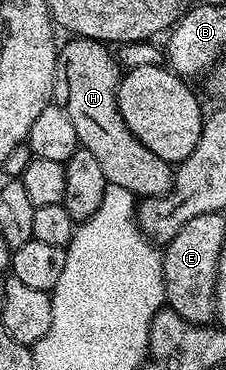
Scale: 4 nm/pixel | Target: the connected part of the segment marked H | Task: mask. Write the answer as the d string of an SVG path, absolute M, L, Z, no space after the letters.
M88 37L70 38L67 46L60 48L57 53L57 68L55 71L55 87L58 96L61 98L63 110L69 115L73 123L73 131L77 131L77 139L80 146L93 151L101 171L105 171L105 179L108 185L125 187L125 191L134 193L136 198L164 197L170 193L177 176L172 162L161 159L161 155L153 155L149 147L145 147L129 131L125 119L119 110L119 78L121 66L114 52L110 53L108 46L101 41L94 41Z

